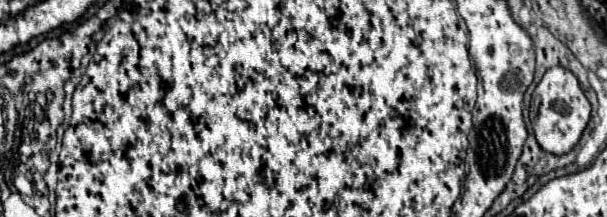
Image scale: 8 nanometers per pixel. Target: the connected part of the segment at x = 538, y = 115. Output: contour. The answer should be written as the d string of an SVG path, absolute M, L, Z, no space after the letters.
M563 66L549 68L541 78L541 82L537 84L537 88L533 90L531 108L529 108L533 132L539 146L543 150L549 150L551 154L567 154L579 142L589 122L589 114L591 114L591 104L585 98L577 76Z

